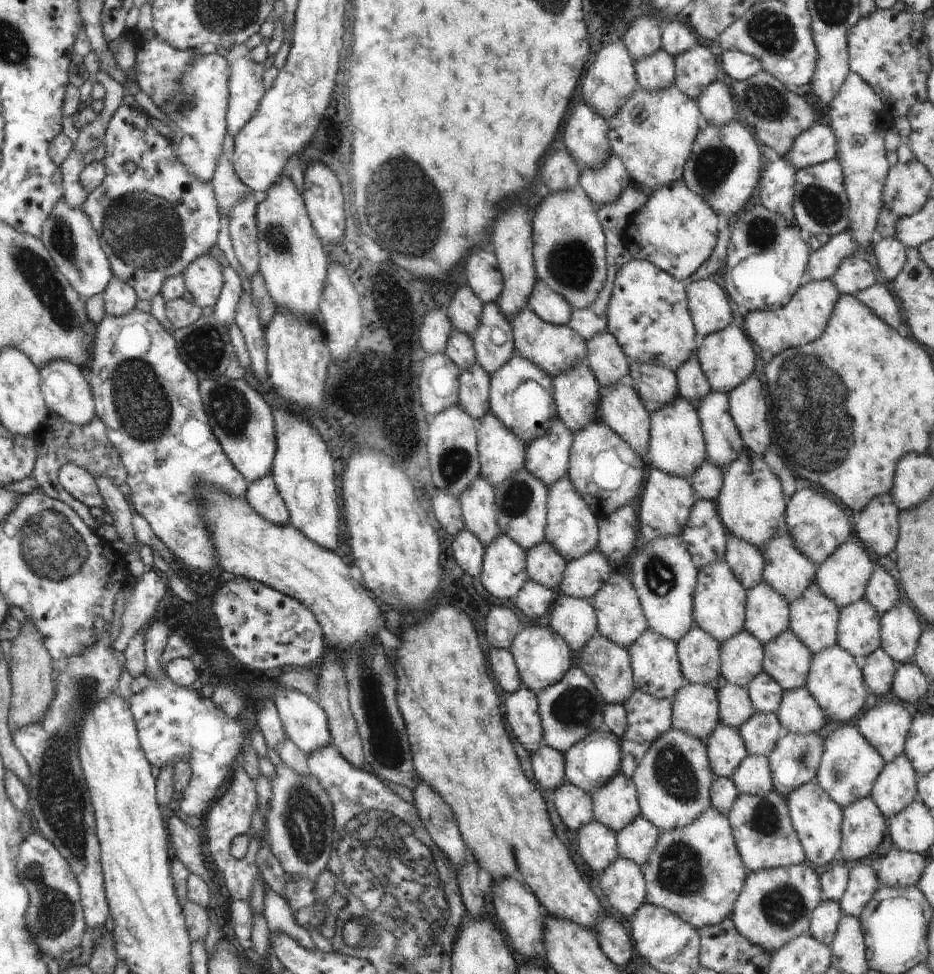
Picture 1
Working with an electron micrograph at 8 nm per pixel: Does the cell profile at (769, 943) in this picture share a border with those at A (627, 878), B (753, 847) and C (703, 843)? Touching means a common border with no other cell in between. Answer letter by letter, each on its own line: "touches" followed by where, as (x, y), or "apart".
A: apart
B: touches (774, 868)
C: touches (737, 894)

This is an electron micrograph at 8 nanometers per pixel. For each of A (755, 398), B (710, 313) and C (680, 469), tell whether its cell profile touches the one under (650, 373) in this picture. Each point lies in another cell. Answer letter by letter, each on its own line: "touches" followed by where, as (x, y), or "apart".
A: apart
B: apart
C: touches (664, 405)

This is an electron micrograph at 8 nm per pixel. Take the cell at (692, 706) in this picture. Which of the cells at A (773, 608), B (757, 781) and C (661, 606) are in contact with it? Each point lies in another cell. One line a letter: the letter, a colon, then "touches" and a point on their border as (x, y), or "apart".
A: apart
B: apart
C: apart

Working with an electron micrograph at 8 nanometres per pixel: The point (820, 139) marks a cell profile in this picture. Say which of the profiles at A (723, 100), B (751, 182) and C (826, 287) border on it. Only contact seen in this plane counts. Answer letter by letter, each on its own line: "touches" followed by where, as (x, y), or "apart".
A: apart
B: apart
C: apart

